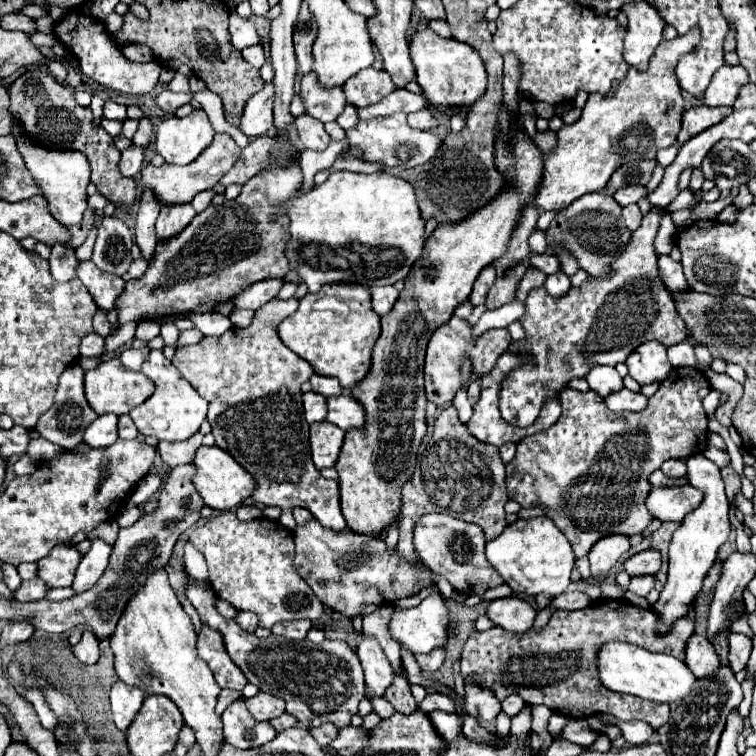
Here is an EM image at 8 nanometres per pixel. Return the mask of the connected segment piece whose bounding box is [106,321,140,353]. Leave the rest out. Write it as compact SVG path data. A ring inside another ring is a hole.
M130 321L130 323L126 323L126 325L118 327L116 331L112 331L112 335L110 335L110 337L106 337L106 353L110 353L110 351L114 351L114 349L122 347L122 345L124 345L124 343L128 343L128 341L132 341L132 339L134 339L134 333L136 333L138 323L140 323L140 321Z

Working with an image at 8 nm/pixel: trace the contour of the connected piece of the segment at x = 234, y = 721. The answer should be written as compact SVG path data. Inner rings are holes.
M244 699L234 701L224 713L224 739L236 749L254 749L276 737L276 731L270 723L258 723L246 711Z

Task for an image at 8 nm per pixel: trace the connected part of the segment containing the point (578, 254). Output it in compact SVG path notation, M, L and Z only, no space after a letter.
M590 193L556 213L546 231L546 241L550 247L562 247L562 251L576 257L580 269L584 269L590 277L602 277L608 273L610 263L624 251L630 241L630 231L624 225L622 207L614 201L614 197L608 197L606 193Z

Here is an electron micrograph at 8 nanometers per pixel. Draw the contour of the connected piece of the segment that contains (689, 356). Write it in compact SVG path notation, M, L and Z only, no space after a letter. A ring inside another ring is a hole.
M686 341L670 347L668 359L670 359L670 363L672 363L674 367L694 367L694 369L704 371L704 369L700 367L700 363L696 361L696 357L694 357L694 347L688 345Z

